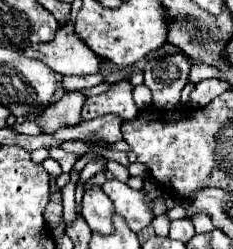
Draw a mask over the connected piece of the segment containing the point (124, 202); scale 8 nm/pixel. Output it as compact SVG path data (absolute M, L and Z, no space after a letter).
M107 180L101 186L101 190L111 198L117 214L125 218L125 222L133 232L139 232L141 228L149 226L153 214L147 202L157 198L157 188L149 188L149 192L147 190L139 192L119 180Z

